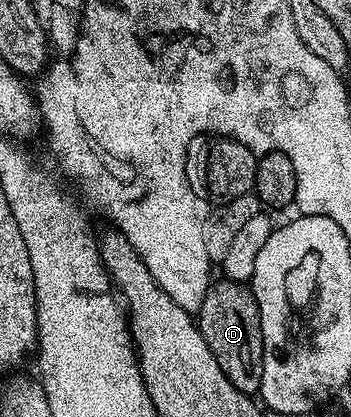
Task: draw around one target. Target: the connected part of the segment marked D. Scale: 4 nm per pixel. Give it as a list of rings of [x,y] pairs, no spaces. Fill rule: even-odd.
[[[220,279],[220,282],[209,284],[204,292],[202,307],[198,310],[198,328],[206,339],[218,367],[238,387],[238,391],[249,395],[259,394],[262,383],[262,355],[264,340],[260,326],[258,303],[247,284]]]

